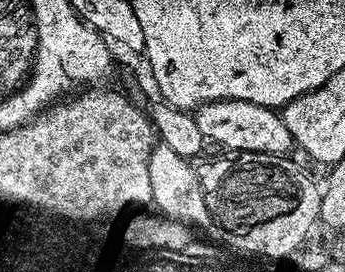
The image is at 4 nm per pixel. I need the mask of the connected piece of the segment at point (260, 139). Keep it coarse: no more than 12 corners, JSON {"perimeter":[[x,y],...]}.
{"perimeter":[[244,100],[194,109],[204,141],[228,153],[287,156],[276,109]]}

